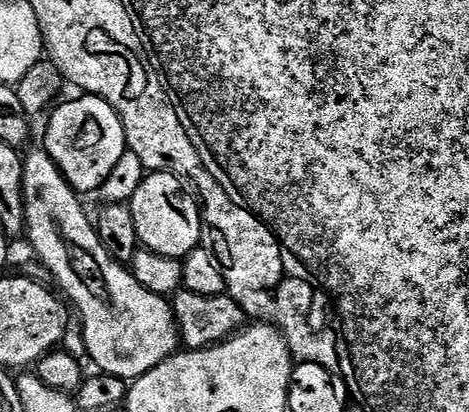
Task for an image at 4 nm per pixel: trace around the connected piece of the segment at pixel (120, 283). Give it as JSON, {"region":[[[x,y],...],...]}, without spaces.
{"region":[[[45,150],[29,152],[25,153],[22,162],[22,193],[26,207],[25,235],[30,235],[30,244],[34,247],[35,254],[42,259],[43,266],[54,275],[61,295],[71,305],[74,303],[78,307],[88,360],[95,364],[98,372],[107,372],[127,382],[133,382],[179,351],[178,323],[174,320],[171,301],[165,296],[152,294],[152,290],[144,290],[144,286],[136,282],[129,267],[112,258],[108,250],[104,250],[104,242],[100,242],[95,221],[86,217],[86,212],[78,201],[81,200],[79,193],[62,177],[62,172],[53,158]]]}

